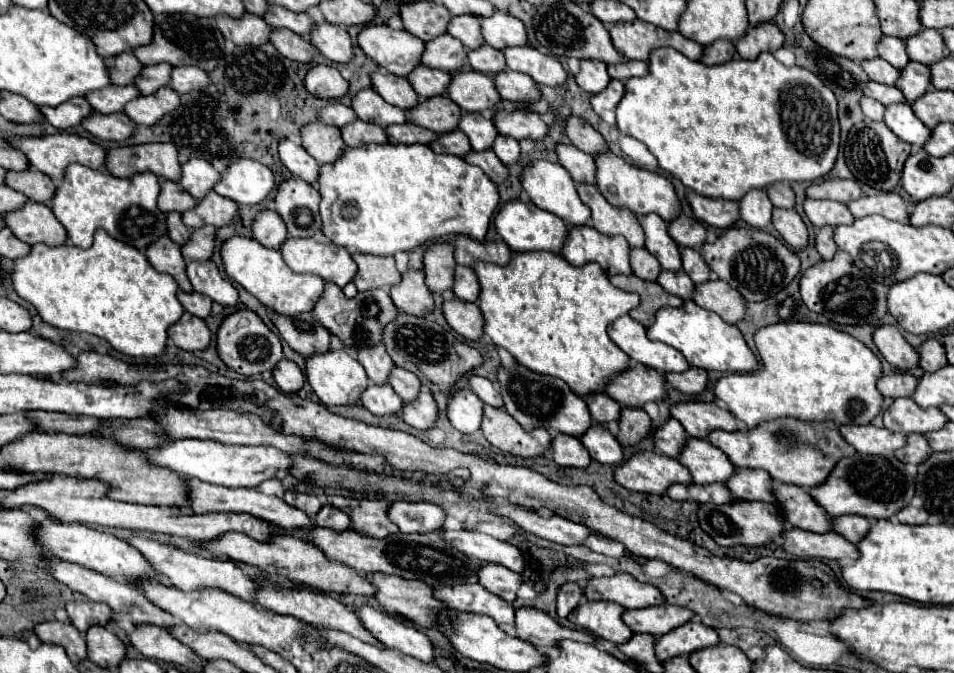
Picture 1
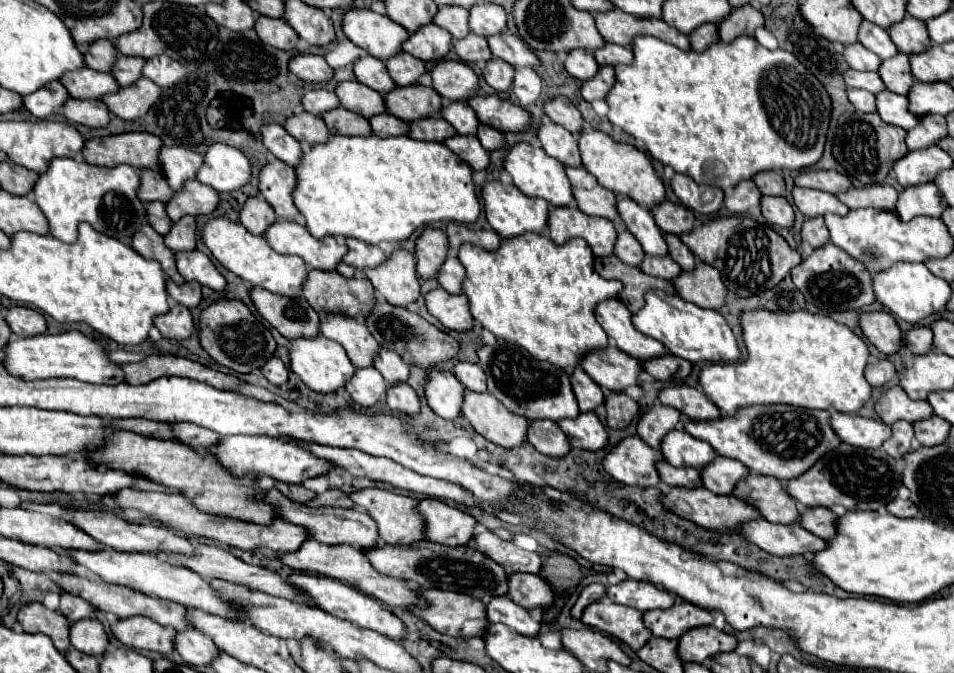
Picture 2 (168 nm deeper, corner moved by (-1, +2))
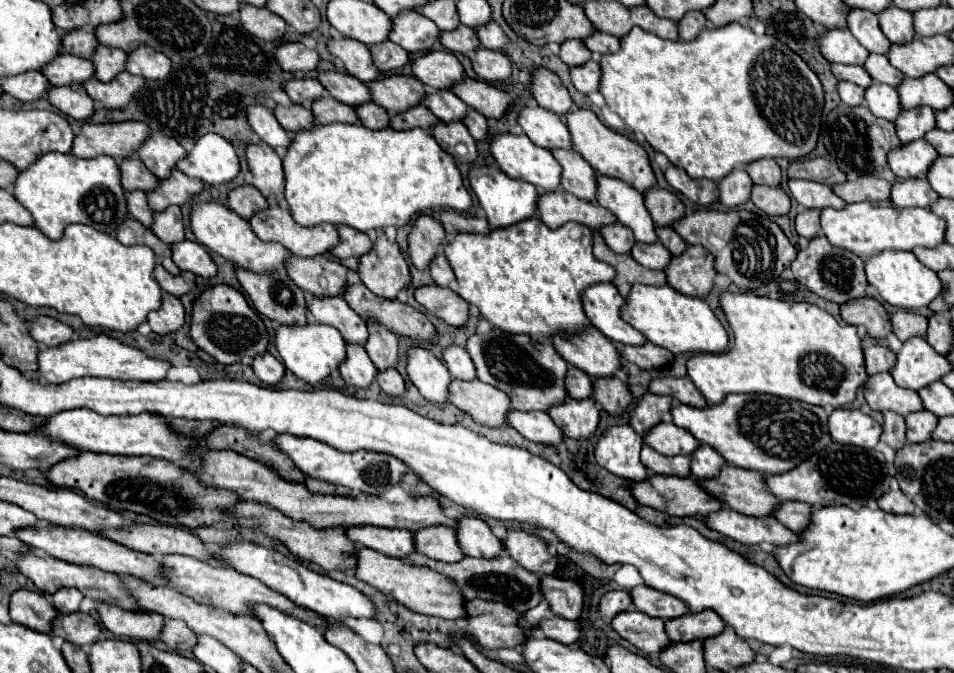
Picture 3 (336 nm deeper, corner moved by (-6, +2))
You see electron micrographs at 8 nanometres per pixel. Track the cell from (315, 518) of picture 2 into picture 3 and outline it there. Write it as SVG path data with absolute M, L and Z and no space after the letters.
M346 527L346 535L352 543L370 547L388 557L404 557L414 551L414 533L406 529Z

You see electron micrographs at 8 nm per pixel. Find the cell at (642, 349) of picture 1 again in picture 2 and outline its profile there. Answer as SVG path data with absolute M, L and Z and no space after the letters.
M617 297L601 301L595 307L595 319L607 333L607 337L627 355L643 361L663 355L663 347L655 343L655 339L647 339L643 333L639 333L631 323L631 313L627 307L623 307Z

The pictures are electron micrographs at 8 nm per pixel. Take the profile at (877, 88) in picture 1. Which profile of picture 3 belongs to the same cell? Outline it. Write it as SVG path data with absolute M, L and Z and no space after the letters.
M832 65L832 73L840 79L840 81L852 81L860 87L870 87L872 85L872 77L864 71L864 67L860 65Z

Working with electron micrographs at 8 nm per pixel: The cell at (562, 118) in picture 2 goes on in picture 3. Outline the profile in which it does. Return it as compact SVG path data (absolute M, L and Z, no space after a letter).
M536 69L532 77L532 93L540 107L556 113L558 117L564 117L568 111L572 111L572 99L558 79L556 73L548 69Z

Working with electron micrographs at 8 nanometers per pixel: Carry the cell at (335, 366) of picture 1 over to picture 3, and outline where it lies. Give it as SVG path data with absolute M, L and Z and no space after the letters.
M280 325L276 329L276 349L286 365L286 369L290 369L298 379L316 385L322 383L324 379L330 377L332 371L336 371L340 367L340 363L344 363L346 357L346 343L340 335L340 331L336 331L334 327L328 325L304 325L304 327L288 327L288 325Z

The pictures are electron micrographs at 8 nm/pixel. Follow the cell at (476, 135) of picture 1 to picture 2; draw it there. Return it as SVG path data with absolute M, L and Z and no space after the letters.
M453 101L441 107L441 117L455 127L461 135L475 135L479 119L473 113L473 109L467 105L467 101Z

